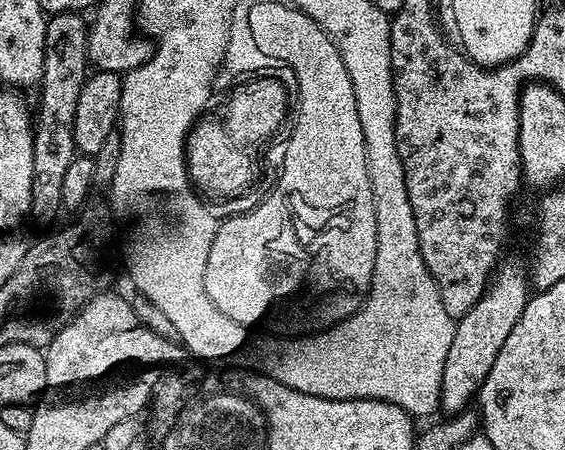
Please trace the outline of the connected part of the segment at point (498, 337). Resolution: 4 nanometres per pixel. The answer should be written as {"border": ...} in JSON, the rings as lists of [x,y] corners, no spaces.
{"border":[[[503,261],[495,269],[485,292],[480,296],[468,312],[454,323],[452,344],[448,348],[448,360],[444,360],[444,376],[440,388],[440,406],[451,416],[458,416],[466,410],[465,406],[475,401],[478,389],[484,384],[488,372],[492,372],[492,364],[500,352],[504,340],[512,328],[516,328],[516,320],[520,320],[520,312],[524,312],[526,302],[532,296],[532,286],[528,281],[528,270],[518,262]]]}

